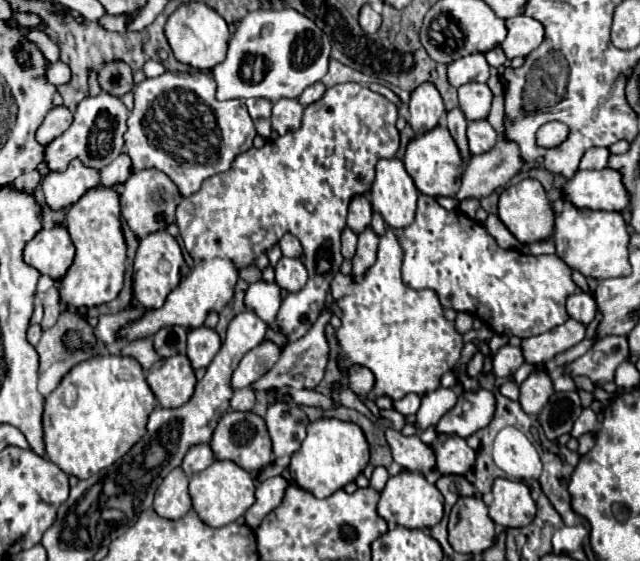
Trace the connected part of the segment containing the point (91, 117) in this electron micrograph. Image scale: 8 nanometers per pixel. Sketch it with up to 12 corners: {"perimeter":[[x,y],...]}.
{"perimeter":[[107,92],[81,100],[45,146],[63,172],[75,158],[105,168],[123,152],[129,110]]}

